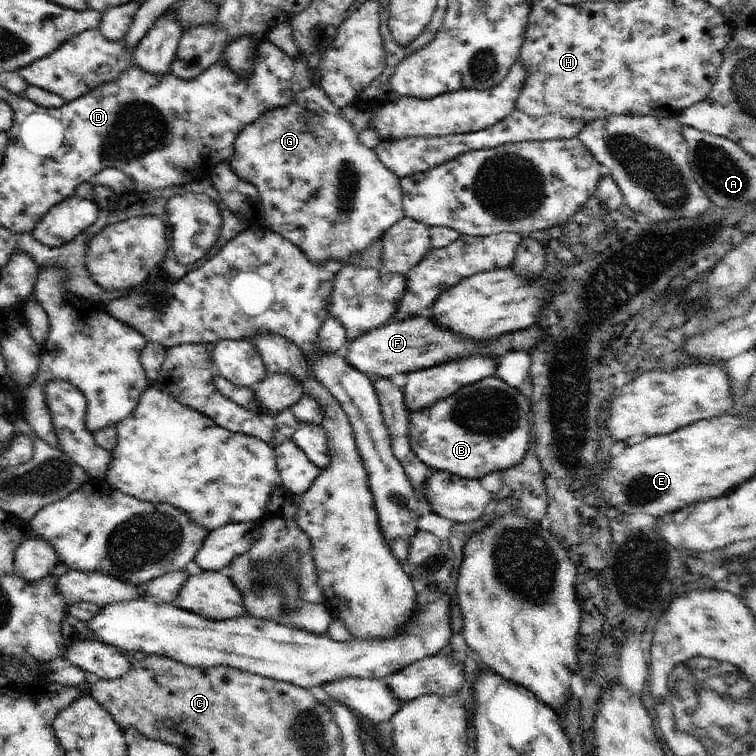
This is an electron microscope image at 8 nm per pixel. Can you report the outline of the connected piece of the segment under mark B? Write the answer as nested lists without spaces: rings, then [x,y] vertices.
[[[487,377],[460,388],[449,398],[441,399],[423,410],[409,412],[409,442],[414,455],[432,470],[445,471],[471,480],[482,479],[490,472],[509,470],[517,466],[528,451],[532,430],[531,400],[500,378]]]

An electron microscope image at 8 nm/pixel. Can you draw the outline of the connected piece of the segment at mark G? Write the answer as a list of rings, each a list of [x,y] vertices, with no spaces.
[[[320,87],[299,91],[288,107],[271,109],[246,126],[234,147],[229,168],[258,190],[265,226],[292,242],[315,266],[329,261],[349,264],[352,256],[363,253],[404,217],[401,179],[380,162],[373,149],[362,145],[354,126]]]

